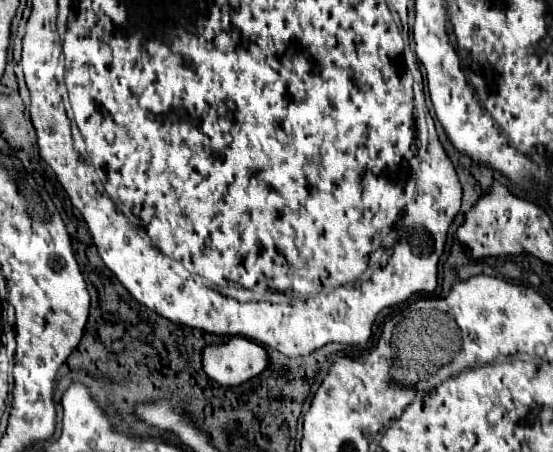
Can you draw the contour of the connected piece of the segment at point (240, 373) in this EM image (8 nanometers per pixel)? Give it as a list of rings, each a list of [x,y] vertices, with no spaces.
[[[232,338],[228,344],[204,348],[204,370],[220,384],[236,386],[270,368],[266,348],[246,338]]]

